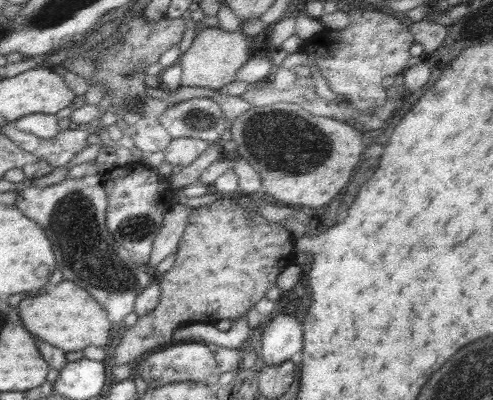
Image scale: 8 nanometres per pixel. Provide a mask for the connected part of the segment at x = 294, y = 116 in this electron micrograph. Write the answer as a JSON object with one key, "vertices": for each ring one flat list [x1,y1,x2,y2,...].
{"vertices":[[275,102,271,105,250,107,231,122,231,140,236,144,235,154,257,172,262,184,262,195,269,195,282,204,302,204,320,208,328,204,350,180,352,168,362,154,362,138,353,126,310,114,296,103]]}

